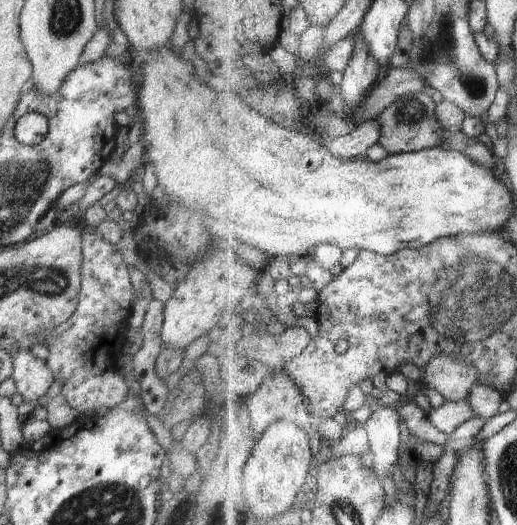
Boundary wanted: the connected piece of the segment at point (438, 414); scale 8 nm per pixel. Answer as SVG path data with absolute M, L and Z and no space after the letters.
M444 401L442 406L430 412L431 420L444 432L458 430L464 422L477 416L472 403Z

